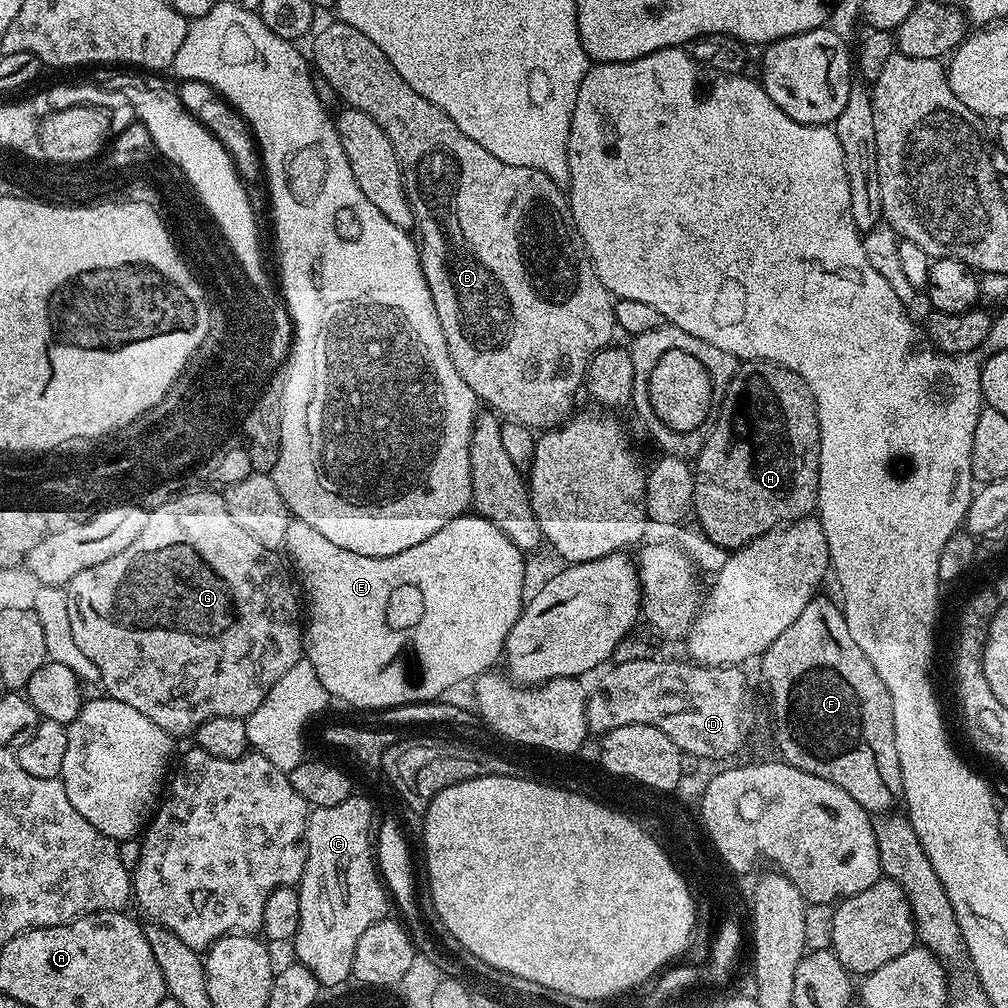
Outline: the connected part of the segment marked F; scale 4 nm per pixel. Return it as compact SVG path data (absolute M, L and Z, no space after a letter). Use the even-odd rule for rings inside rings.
M823 594L817 595L808 603L806 610L802 610L802 614L798 614L798 618L794 622L790 622L788 629L782 630L782 634L778 634L778 638L774 638L774 642L770 642L770 646L764 651L763 656L759 657L759 664L760 672L764 675L765 682L768 683L768 696L772 699L772 724L776 727L776 748L780 751L779 759L798 770L806 770L818 778L826 778L826 782L834 782L834 786L842 786L842 790L846 790L846 794L850 794L850 798L854 798L854 802L858 802L858 806L862 806L869 814L891 813L895 809L892 807L895 804L899 805L904 798L902 770L894 742L894 710L890 702L890 694L886 690L882 678L878 678L878 670L874 670L874 666L870 666L870 658L866 658L866 654L862 654L862 650L858 650L858 642L854 642L854 637L850 635L850 626L846 626L846 618L841 605L837 601L835 604L834 601L827 600Z

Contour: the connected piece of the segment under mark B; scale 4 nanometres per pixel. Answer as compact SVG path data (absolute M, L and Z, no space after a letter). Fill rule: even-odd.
M333 22L318 32L311 37L313 40L310 60L315 71L324 75L325 82L344 99L343 103L347 107L370 114L370 118L374 118L374 122L378 122L378 126L386 130L386 138L390 138L394 146L404 175L404 186L408 190L414 228L415 231L420 231L420 269L424 272L426 284L430 286L438 322L442 322L446 346L450 350L450 358L458 374L462 374L462 382L466 382L466 386L474 390L477 401L484 403L485 400L488 403L485 405L505 421L513 420L533 430L547 430L563 424L573 415L572 403L576 400L576 391L585 387L588 367L592 365L593 356L603 348L609 347L613 343L612 335L617 335L618 332L614 318L614 297L606 290L606 286L602 286L592 269L592 260L588 257L588 251L584 249L584 243L578 234L578 226L572 217L572 208L568 204L565 189L559 188L553 180L546 178L546 174L538 170L526 166L509 166L507 162L494 158L490 150L482 150L482 146L478 146L474 138L466 138L466 134L462 134L462 130L458 130L458 126L454 126L454 122L450 122L450 118L438 106L434 106L434 102L426 102L422 94L410 90L402 74L398 74L398 70L390 66L390 58L386 58L386 54L382 54L382 50L378 50L378 46L374 46L374 42L366 38L366 34L358 34L354 26Z

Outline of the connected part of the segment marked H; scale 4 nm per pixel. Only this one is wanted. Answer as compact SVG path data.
M766 360L741 363L724 391L706 442L694 458L692 511L695 523L721 548L741 548L762 534L816 512L819 469L820 419L816 413L816 398L804 379L781 364L769 364Z

